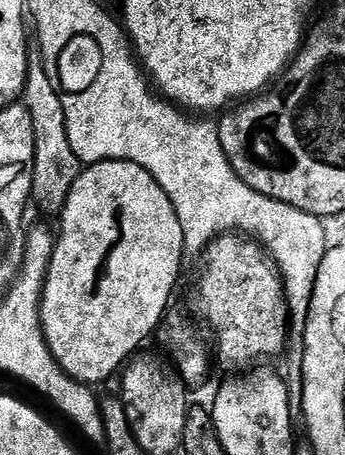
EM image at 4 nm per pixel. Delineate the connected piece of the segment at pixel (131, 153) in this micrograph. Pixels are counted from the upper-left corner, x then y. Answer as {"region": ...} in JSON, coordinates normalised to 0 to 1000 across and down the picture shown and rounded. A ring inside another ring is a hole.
{"region":[[[386,116],[365,127],[319,127],[284,158],[267,158],[255,167],[255,180],[209,180],[186,202],[162,202],[162,211],[186,246],[197,316],[229,358],[310,354],[406,360],[406,369],[417,369],[441,387],[441,396],[452,396],[452,404],[475,413],[487,440],[499,440],[510,475],[539,512],[542,543],[554,552],[583,552],[635,514],[687,510],[733,523],[783,560],[823,622],[838,697],[849,705],[855,699],[864,712],[884,710],[916,598],[951,547],[945,505],[933,499],[942,497],[936,481],[719,413],[719,404],[707,404],[707,396],[696,396],[696,387],[684,387],[684,378],[667,367],[632,305],[623,270],[583,268],[574,262],[583,257],[530,246],[449,204]]]}

